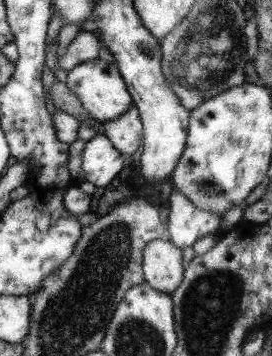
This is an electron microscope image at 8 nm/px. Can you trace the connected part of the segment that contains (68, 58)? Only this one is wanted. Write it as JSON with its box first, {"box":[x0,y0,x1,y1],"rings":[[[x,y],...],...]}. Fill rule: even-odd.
{"box":[57,31,101,71],"rings":[[[78,31],[66,47],[66,52],[57,59],[58,67],[64,71],[70,71],[79,63],[97,59],[99,43],[101,42],[94,33]]]}

